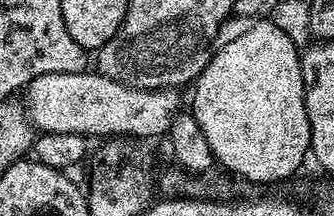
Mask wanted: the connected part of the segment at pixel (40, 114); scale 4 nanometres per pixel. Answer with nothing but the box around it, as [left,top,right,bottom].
[23,71,182,139]

